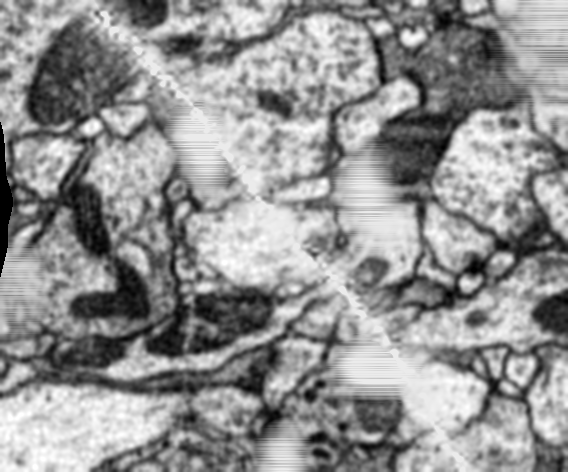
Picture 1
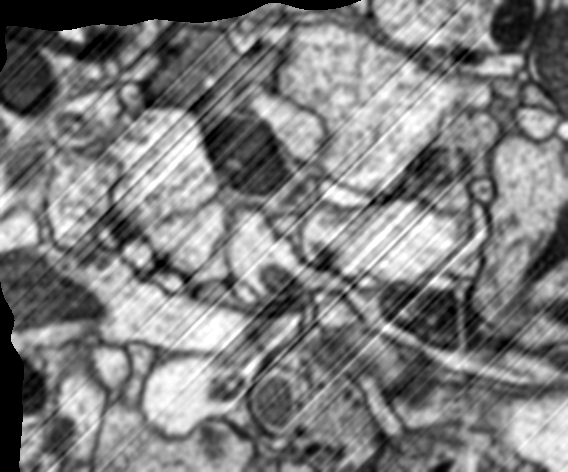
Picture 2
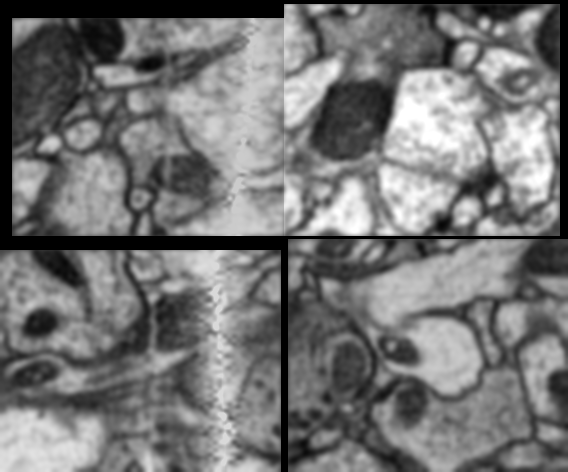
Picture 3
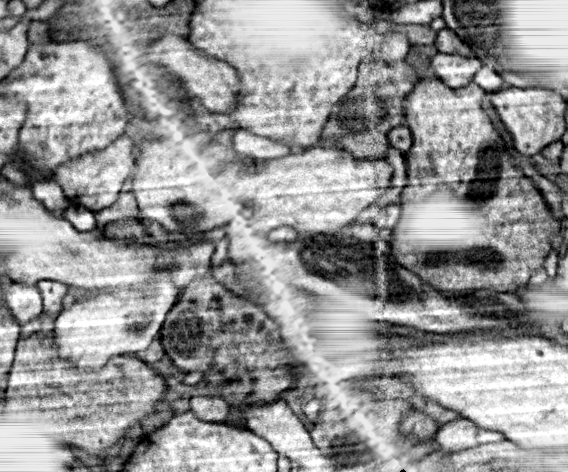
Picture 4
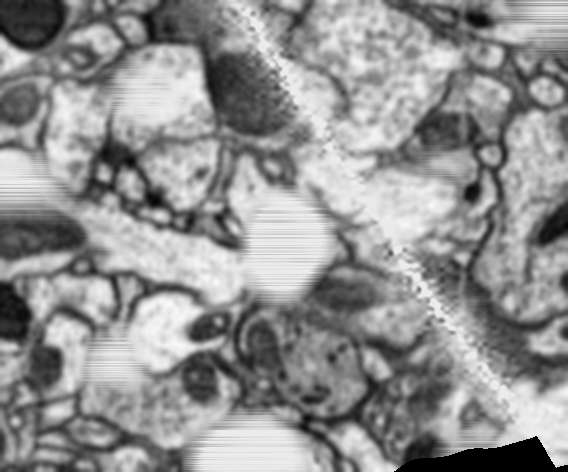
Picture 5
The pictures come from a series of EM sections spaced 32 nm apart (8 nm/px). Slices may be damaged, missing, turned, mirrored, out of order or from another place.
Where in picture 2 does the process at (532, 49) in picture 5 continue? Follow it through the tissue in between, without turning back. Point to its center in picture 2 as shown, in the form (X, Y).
(508, 89)

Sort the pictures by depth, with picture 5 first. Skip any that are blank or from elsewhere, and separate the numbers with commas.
5, 3, 2, 4, 1

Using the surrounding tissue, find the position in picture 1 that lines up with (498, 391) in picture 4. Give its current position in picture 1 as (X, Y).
(67, 438)

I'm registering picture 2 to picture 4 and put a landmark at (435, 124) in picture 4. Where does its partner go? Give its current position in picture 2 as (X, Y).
(517, 176)

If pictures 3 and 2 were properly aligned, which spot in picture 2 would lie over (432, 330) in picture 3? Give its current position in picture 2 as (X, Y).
(189, 371)

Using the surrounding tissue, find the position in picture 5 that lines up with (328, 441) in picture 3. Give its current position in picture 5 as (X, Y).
(283, 416)

